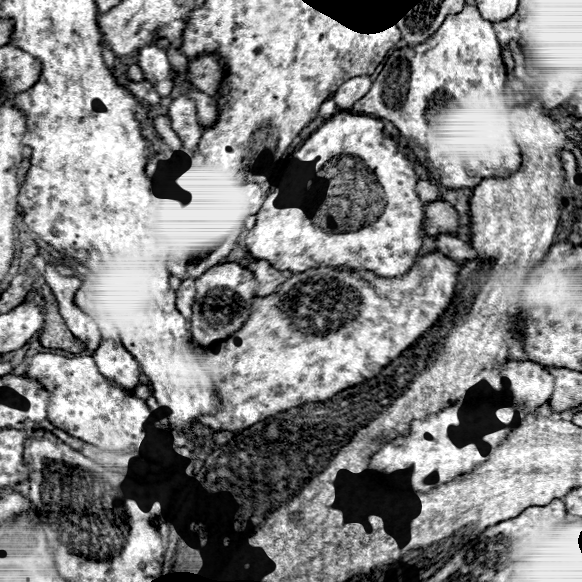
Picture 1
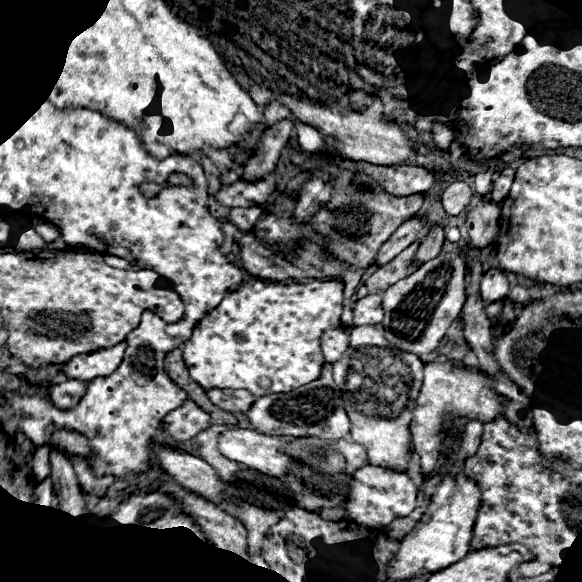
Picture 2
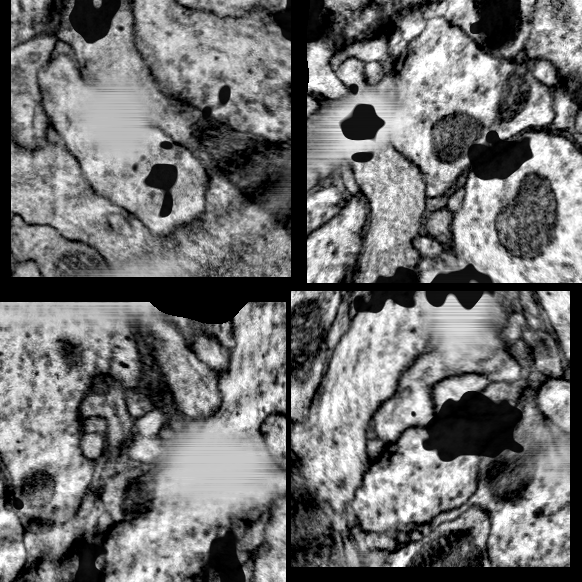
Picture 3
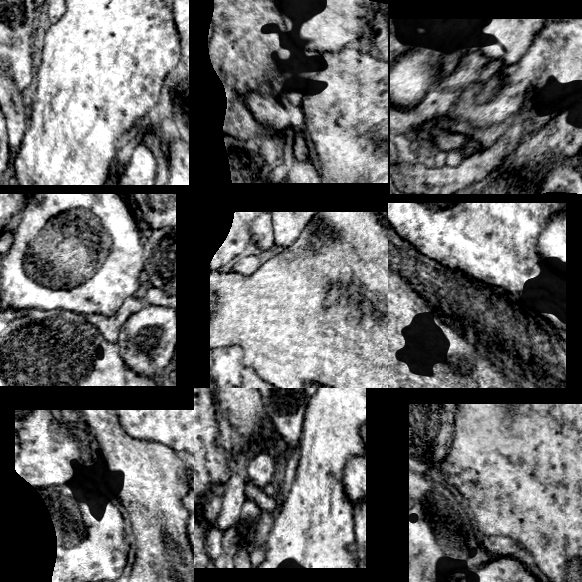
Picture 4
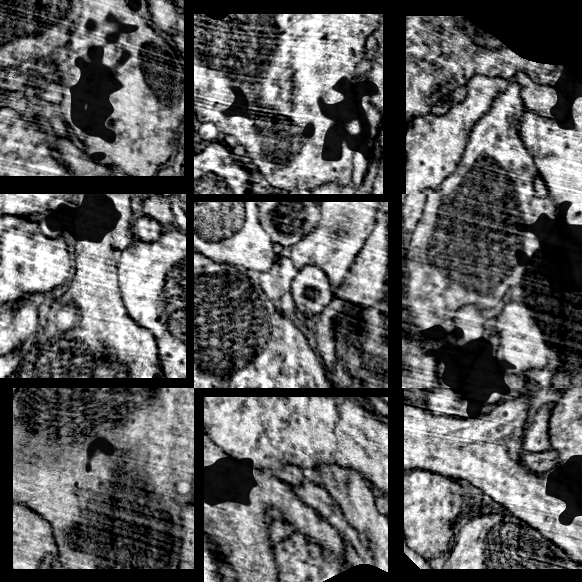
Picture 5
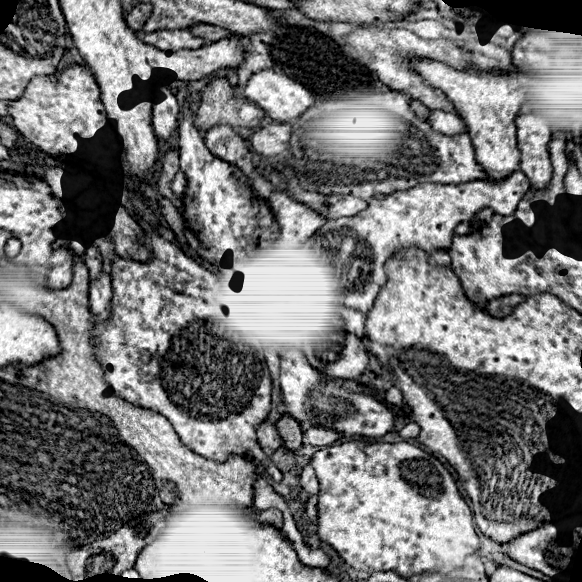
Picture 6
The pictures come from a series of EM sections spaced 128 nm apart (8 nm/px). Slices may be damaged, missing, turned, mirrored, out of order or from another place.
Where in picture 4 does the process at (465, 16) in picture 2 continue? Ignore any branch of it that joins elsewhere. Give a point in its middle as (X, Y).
(291, 219)

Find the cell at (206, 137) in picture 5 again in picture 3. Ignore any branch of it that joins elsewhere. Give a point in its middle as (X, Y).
(567, 111)

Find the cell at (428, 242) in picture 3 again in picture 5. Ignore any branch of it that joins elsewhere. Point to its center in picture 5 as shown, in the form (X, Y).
(145, 229)

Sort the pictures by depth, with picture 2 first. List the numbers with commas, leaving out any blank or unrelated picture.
2, 6, 5, 4, 1, 3

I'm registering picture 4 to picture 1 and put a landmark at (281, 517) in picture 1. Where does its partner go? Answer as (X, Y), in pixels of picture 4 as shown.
(479, 364)

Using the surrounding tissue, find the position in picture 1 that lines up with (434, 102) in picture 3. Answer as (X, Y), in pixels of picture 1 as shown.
(469, 92)

